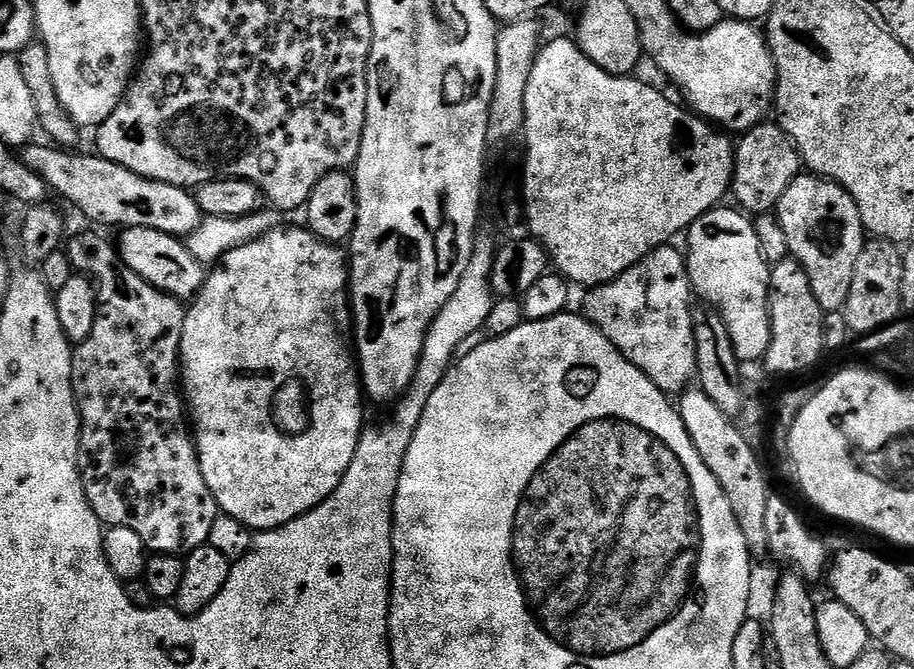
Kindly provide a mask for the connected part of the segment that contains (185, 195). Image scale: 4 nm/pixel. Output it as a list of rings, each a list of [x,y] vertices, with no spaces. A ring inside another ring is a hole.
[[[29,143],[23,149],[22,161],[25,166],[41,176],[53,193],[56,191],[74,203],[94,222],[118,226],[122,230],[130,227],[153,227],[154,230],[179,238],[191,236],[202,223],[202,213],[196,205],[195,195],[187,188],[142,178],[114,162],[102,159],[99,154],[72,156],[76,154],[47,143],[36,143]]]

